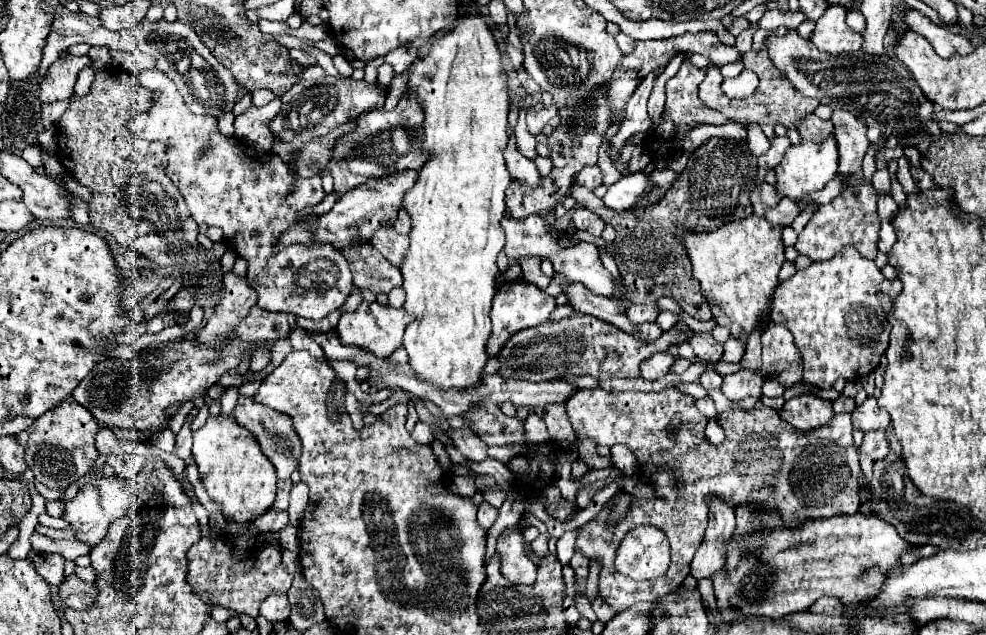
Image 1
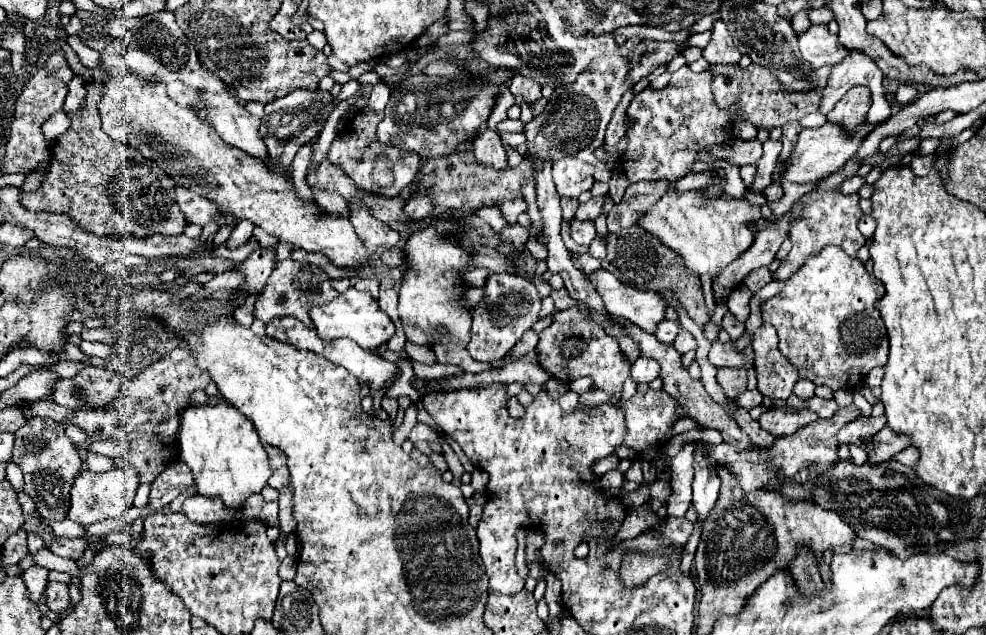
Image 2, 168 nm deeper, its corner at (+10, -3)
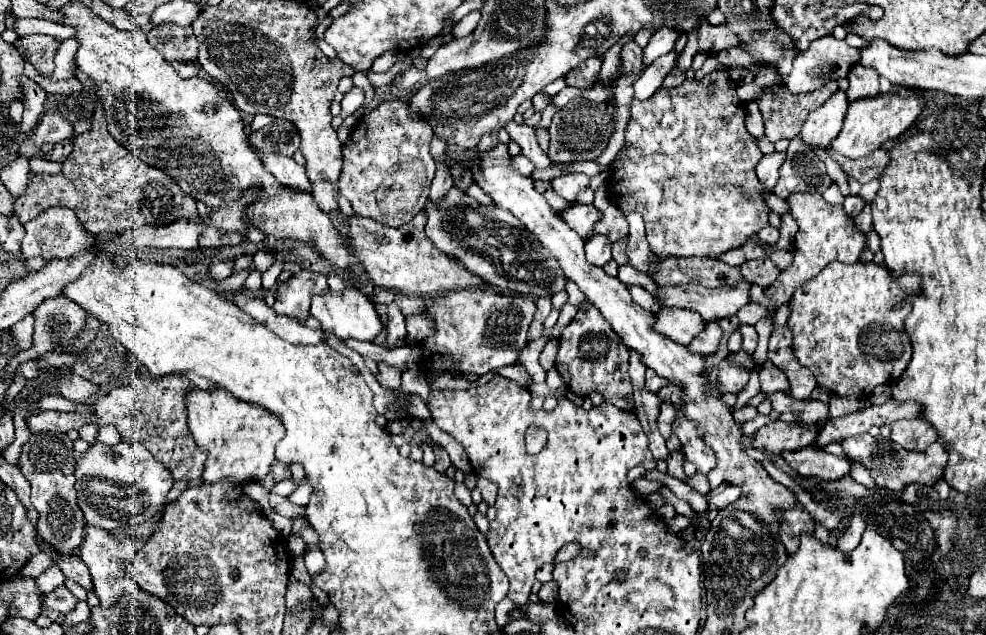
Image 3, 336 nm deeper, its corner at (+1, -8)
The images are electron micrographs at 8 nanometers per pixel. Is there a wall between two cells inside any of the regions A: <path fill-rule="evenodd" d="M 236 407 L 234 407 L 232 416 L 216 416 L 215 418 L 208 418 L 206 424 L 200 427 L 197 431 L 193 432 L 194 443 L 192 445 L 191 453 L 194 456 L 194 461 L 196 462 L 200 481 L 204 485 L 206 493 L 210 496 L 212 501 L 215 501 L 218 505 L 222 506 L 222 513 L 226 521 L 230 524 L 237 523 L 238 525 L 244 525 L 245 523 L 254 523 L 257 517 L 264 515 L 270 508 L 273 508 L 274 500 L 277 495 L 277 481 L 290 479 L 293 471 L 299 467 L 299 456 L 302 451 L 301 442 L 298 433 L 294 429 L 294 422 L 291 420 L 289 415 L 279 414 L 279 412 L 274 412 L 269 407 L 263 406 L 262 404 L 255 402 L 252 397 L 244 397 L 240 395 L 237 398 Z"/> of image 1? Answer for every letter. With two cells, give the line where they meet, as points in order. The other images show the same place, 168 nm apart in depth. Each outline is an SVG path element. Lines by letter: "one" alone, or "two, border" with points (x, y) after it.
A: two, border (232, 415), (241, 426), (253, 434), (259, 449), (274, 467), (278, 480)

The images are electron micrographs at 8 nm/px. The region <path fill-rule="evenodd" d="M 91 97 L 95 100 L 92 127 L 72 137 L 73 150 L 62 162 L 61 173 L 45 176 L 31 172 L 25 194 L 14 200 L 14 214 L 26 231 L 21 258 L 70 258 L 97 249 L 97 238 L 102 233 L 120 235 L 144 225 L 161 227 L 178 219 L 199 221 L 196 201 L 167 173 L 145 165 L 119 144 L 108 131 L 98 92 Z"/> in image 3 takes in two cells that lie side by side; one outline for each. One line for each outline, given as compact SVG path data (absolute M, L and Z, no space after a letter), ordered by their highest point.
M93 92L91 97L95 100L95 113L92 116L92 127L83 134L72 137L73 150L71 154L62 162L63 169L59 175L45 176L31 172L29 185L26 192L20 199L14 200L14 214L21 223L27 223L35 219L44 211L51 207L65 207L75 212L79 224L85 232L98 238L102 233L114 233L120 235L128 230L137 229L144 225L161 227L170 223L175 223L178 219L190 219L199 221L196 201L189 194L179 188L179 185L157 167L149 167L140 161L119 144L108 131L104 110L98 92Z
M51 207L35 219L24 223L24 227L26 232L20 248L21 258L42 256L50 261L74 257L85 251L97 249L97 238L87 234L79 224L75 212L65 207Z

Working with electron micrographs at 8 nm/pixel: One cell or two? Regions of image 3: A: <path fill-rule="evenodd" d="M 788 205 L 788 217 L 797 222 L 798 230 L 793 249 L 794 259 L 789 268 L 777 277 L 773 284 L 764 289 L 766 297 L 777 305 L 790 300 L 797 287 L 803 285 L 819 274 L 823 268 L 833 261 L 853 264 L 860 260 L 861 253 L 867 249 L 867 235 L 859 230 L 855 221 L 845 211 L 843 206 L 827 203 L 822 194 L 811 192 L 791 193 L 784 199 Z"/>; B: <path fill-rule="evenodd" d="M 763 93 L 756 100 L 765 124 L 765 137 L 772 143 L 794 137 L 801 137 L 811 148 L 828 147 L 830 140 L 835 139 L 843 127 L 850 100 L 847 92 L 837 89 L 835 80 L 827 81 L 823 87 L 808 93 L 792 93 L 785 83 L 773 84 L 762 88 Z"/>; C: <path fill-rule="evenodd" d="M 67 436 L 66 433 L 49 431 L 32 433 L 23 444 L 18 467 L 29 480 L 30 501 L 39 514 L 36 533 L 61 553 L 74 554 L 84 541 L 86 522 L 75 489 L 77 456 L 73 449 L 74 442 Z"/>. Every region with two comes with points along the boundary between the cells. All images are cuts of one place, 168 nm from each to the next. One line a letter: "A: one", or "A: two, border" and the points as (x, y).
A: one
B: two, border (837, 89), (806, 117), (798, 136)
C: one

